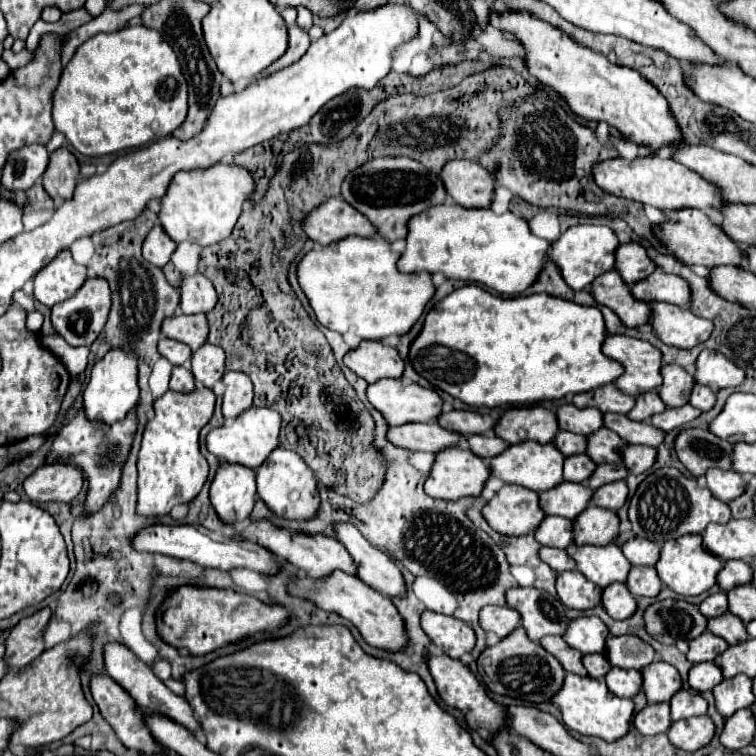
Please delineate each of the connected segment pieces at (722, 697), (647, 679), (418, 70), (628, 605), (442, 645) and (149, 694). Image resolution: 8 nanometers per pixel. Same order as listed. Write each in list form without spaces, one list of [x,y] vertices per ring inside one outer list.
[[[737,674],[729,680],[719,682],[713,688],[713,696],[715,696],[715,708],[723,718],[755,702],[753,692],[751,692],[751,678],[747,678],[745,674]]]
[[[655,660],[649,666],[641,668],[641,676],[643,692],[649,704],[669,702],[669,698],[681,688],[681,676],[677,674],[677,668],[661,660]]]
[[[437,52],[433,58],[427,58],[425,54],[417,54],[413,58],[413,64],[409,68],[409,74],[411,76],[425,76],[427,72],[435,70],[435,68],[441,68],[445,62],[441,60],[441,52]]]
[[[615,582],[615,584],[607,586],[607,588],[603,588],[601,606],[609,612],[611,618],[623,620],[623,618],[629,618],[629,616],[635,612],[637,602],[635,602],[635,598],[629,594],[629,590],[627,590],[625,584]]]
[[[425,610],[421,614],[421,628],[431,642],[451,658],[461,658],[475,646],[475,632],[455,616]]]
[[[107,642],[103,648],[103,660],[105,660],[105,672],[119,682],[119,686],[123,686],[127,690],[127,694],[131,694],[131,698],[141,706],[141,708],[149,708],[149,710],[157,710],[161,714],[169,714],[169,718],[173,718],[175,722],[181,722],[185,728],[189,730],[197,730],[199,722],[193,716],[193,710],[189,706],[189,702],[183,696],[173,694],[155,674],[153,670],[141,662],[125,644],[121,642]]]

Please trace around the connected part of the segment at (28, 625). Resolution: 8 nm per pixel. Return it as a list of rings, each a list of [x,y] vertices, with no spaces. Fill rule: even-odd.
[[[43,608],[23,620],[9,632],[5,640],[5,664],[9,668],[21,668],[33,662],[43,650],[43,630],[51,618],[51,610]]]

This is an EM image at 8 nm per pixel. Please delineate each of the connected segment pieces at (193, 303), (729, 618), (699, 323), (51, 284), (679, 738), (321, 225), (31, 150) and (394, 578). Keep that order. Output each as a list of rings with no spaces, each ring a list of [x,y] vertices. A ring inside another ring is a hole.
[[[195,272],[193,276],[183,276],[179,292],[181,292],[179,306],[183,314],[199,314],[199,312],[207,314],[217,304],[217,292],[211,280],[205,278],[201,272]]]
[[[725,612],[725,614],[717,616],[717,618],[709,618],[709,620],[707,620],[707,630],[709,630],[711,634],[715,634],[715,636],[721,636],[721,638],[727,640],[729,644],[745,642],[745,640],[749,638],[749,636],[745,634],[745,624],[743,624],[737,616],[733,616],[733,614],[729,614],[729,612]]]
[[[651,302],[651,326],[661,342],[675,348],[693,348],[713,332],[713,322],[667,302]]]
[[[61,250],[57,258],[47,262],[39,274],[35,274],[35,298],[45,304],[53,306],[65,298],[69,298],[77,288],[83,286],[87,280],[87,268],[77,264],[69,250]]]
[[[693,716],[687,720],[677,720],[669,726],[667,738],[681,750],[697,750],[711,742],[715,726],[709,716]]]
[[[329,198],[327,202],[315,206],[301,224],[309,240],[327,246],[345,236],[375,236],[377,230],[369,226],[369,220],[359,214],[341,198]]]
[[[41,144],[17,150],[7,158],[5,170],[1,174],[1,186],[7,190],[27,190],[31,188],[47,168],[49,152]]]
[[[335,522],[331,536],[347,548],[357,566],[357,576],[365,584],[385,596],[405,596],[405,582],[395,562],[373,548],[351,522]]]

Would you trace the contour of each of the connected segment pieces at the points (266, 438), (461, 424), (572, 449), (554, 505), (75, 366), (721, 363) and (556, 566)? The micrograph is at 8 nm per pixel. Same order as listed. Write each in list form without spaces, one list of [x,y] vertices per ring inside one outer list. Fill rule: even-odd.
[[[251,406],[225,426],[213,428],[207,434],[207,450],[215,454],[221,462],[237,462],[255,470],[261,462],[267,460],[271,450],[279,446],[279,428],[281,428],[281,416],[275,410]]]
[[[451,410],[439,414],[437,424],[461,436],[471,436],[471,434],[485,434],[493,430],[495,420],[489,414],[479,414],[471,410]]]
[[[559,430],[559,432],[555,434],[555,438],[553,438],[553,444],[555,444],[555,448],[561,450],[565,456],[585,452],[585,436],[581,436],[581,434],[573,434],[573,432]]]
[[[559,482],[553,490],[545,490],[539,494],[539,506],[545,514],[563,516],[575,520],[589,504],[591,490],[577,482]]]
[[[43,336],[43,340],[45,346],[49,346],[53,352],[57,352],[57,356],[61,356],[61,362],[65,362],[65,368],[71,374],[79,374],[85,370],[89,348],[69,346],[61,336]]]
[[[703,350],[695,362],[693,378],[697,384],[705,384],[719,390],[727,386],[739,386],[745,380],[745,372],[731,360],[727,360],[721,352]]]
[[[541,548],[539,550],[539,558],[549,564],[555,572],[565,572],[565,570],[573,570],[575,562],[567,556],[565,550],[559,548]]]

